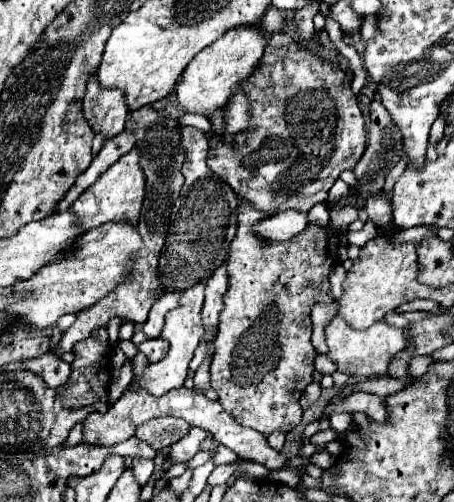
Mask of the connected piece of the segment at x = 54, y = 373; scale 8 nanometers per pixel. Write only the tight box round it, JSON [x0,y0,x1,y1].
[16,353,70,389]

